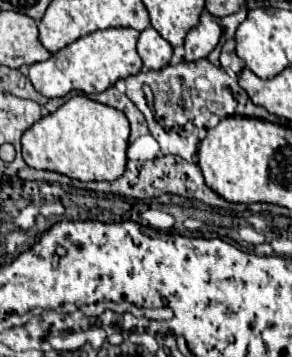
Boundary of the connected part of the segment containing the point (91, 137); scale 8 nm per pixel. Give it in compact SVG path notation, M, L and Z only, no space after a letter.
M78 94L24 132L22 156L30 168L60 172L76 180L116 180L128 162L128 136L130 124L124 112Z

